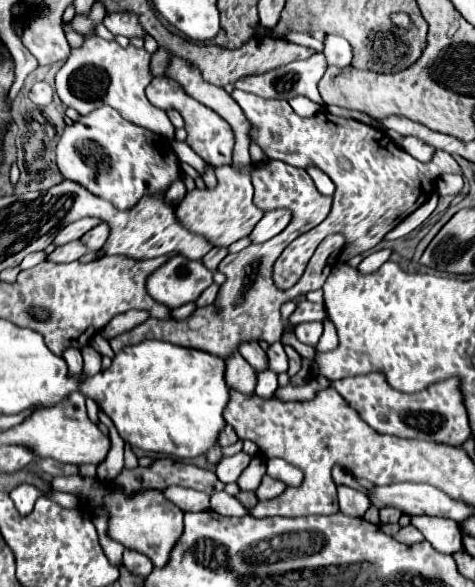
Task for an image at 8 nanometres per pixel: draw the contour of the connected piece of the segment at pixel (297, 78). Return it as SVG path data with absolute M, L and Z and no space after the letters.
M320 53L306 61L294 61L290 65L282 65L264 75L238 79L234 87L254 95L262 95L262 97L290 99L296 95L304 95L316 103L322 103L317 87L326 67L328 67L328 61Z

